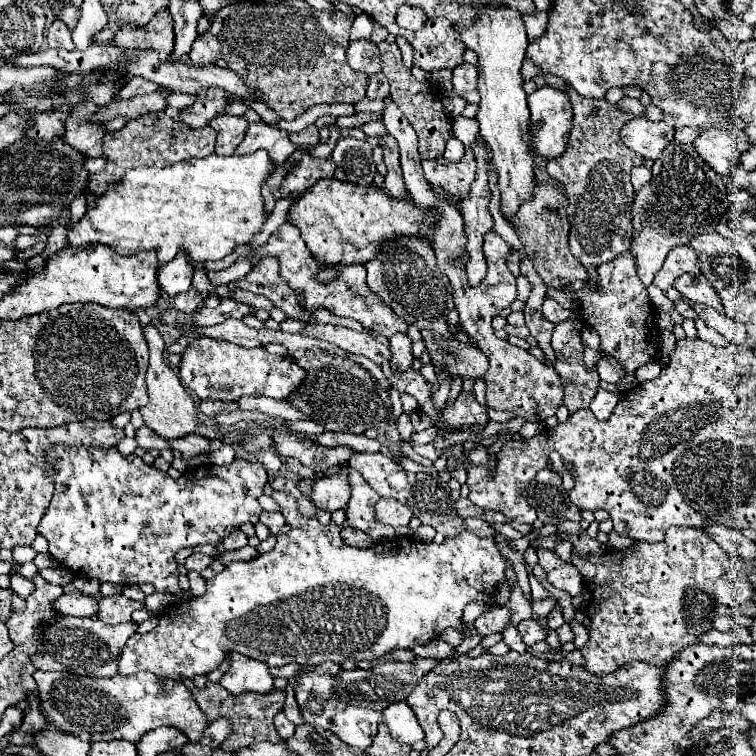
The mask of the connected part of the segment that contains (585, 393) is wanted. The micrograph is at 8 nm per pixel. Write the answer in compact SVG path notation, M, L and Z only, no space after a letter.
M575 313L573 319L569 321L563 321L559 325L555 325L555 331L553 331L553 351L555 351L555 371L559 371L561 379L563 379L563 385L565 385L565 399L563 399L563 405L573 413L573 411L579 411L579 409L589 409L593 397L597 395L597 389L599 389L599 377L597 373L589 373L585 369L585 363L583 363L583 343L581 343L581 337L579 337L579 315Z

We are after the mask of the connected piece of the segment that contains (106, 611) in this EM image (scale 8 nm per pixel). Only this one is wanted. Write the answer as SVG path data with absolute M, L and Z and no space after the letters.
M117 593L117 595L109 595L109 597L101 597L99 599L99 611L97 611L97 619L109 625L117 625L117 623L129 623L131 621L131 613L137 609L143 609L145 603L143 601L133 601L127 599L125 595Z

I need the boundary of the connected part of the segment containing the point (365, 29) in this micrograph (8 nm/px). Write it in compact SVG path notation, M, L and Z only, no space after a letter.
M365 13L357 15L353 21L353 31L351 31L351 39L367 39L373 31L373 21L371 17L367 17Z

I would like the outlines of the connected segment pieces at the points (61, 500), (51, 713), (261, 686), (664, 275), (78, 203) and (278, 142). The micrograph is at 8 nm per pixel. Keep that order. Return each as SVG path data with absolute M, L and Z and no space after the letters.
M55 445L49 459L57 461L57 473L53 475L55 493L37 531L49 541L49 553L61 567L67 567L81 577L95 577L101 583L151 583L159 593L177 595L181 591L177 581L177 551L203 543L217 545L233 531L233 527L237 529L243 523L255 525L263 511L257 497L263 493L267 483L267 471L263 465L249 463L245 459L235 459L227 467L201 465L197 469L187 469L179 481L171 479L165 471L153 465L145 465L137 455L123 457L115 447L83 449Z
M35 671L33 677L49 725L89 743L113 739L137 743L143 733L161 725L177 727L189 737L189 741L199 741L207 727L205 715L197 707L191 691L175 679L159 679L151 673L137 673L131 677L81 677L61 671Z
M231 653L231 667L221 677L221 685L233 693L271 693L273 691L273 677L267 671L267 665L261 661L255 661L251 657L245 657L241 653Z
M679 245L669 251L661 271L653 279L653 285L667 291L673 285L673 281L683 273L699 275L699 257L695 255L693 247L689 247L689 245Z
M85 197L75 199L75 201L71 203L71 219L69 219L69 223L75 223L75 219L81 219L81 217L85 215L85 209L87 209L85 205L87 205Z
M265 121L259 123L249 123L249 129L245 133L245 139L241 141L241 145L237 147L237 155L245 155L245 153L255 153L257 149L267 149L269 157L273 163L283 163L285 159L289 159L289 155L293 155L297 151L297 147L289 141L289 133L273 127Z

